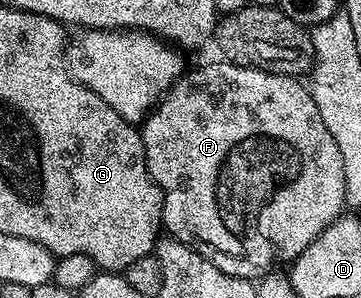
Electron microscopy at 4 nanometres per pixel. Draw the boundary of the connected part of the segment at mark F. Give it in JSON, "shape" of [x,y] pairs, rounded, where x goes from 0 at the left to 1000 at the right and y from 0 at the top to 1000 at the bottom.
{"shape":[[[598,198],[587,218],[562,218],[554,232],[510,242],[507,255],[474,289],[468,309],[391,409],[402,534],[418,594],[440,617],[452,644],[452,748],[460,772],[485,805],[535,829],[579,883],[612,896],[634,923],[717,936],[753,913],[770,876],[803,883],[834,859],[845,829],[920,755],[953,711],[956,668],[956,547],[945,534],[945,507],[934,480],[922,480],[922,453],[911,453],[911,426],[889,399],[889,372],[878,372],[878,346],[861,329],[859,295],[825,258],[792,258],[745,238],[723,238],[701,225],[668,225],[640,205]]]}

